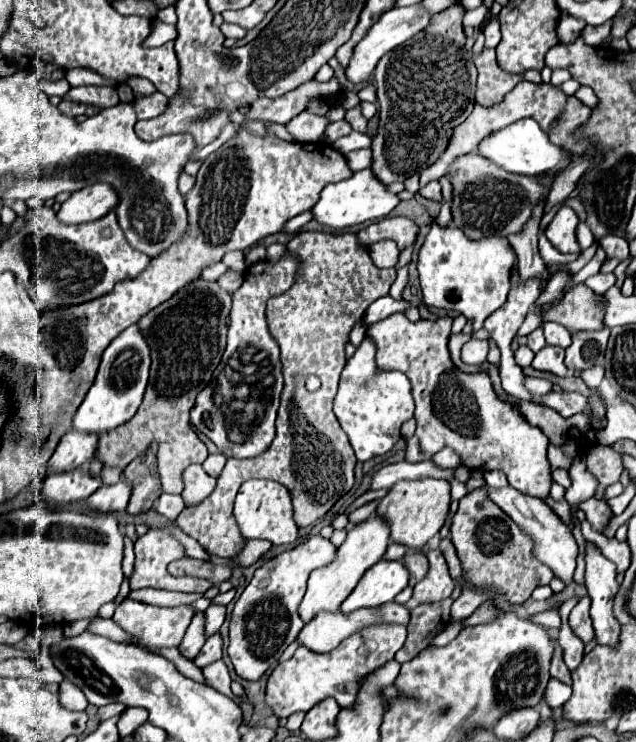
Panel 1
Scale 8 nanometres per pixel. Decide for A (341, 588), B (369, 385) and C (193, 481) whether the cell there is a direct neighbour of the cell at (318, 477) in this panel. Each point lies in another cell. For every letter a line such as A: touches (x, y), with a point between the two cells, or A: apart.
A: apart
B: touches (336, 415)
C: touches (214, 488)

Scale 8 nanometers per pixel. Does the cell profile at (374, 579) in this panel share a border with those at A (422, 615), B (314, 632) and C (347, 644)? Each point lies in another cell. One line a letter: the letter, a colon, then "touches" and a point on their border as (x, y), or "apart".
A: apart
B: touches (366, 607)
C: apart

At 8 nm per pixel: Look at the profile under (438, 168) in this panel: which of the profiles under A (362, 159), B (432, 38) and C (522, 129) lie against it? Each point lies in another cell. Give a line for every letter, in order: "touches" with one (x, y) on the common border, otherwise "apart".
A: apart
B: touches (450, 137)
C: touches (511, 124)

